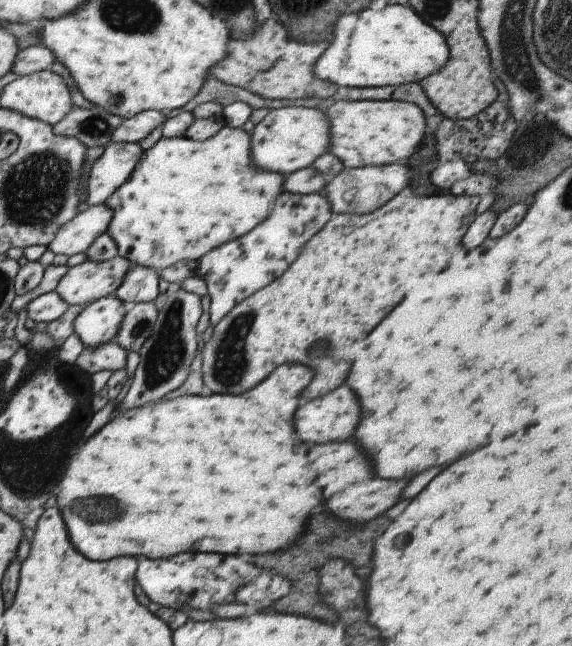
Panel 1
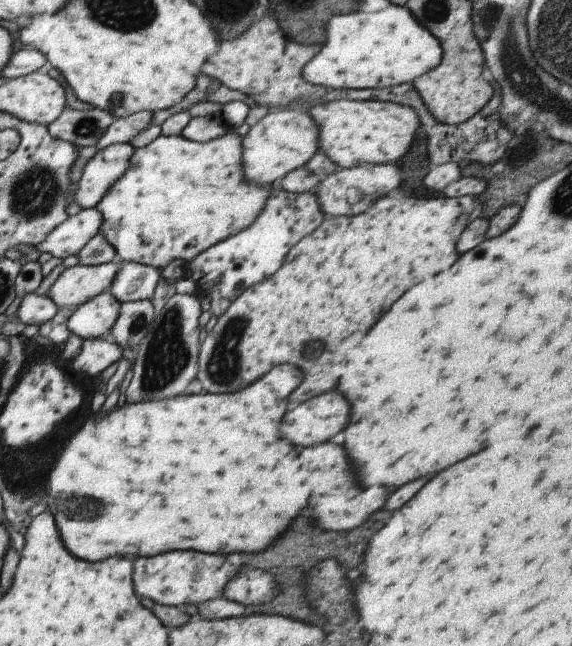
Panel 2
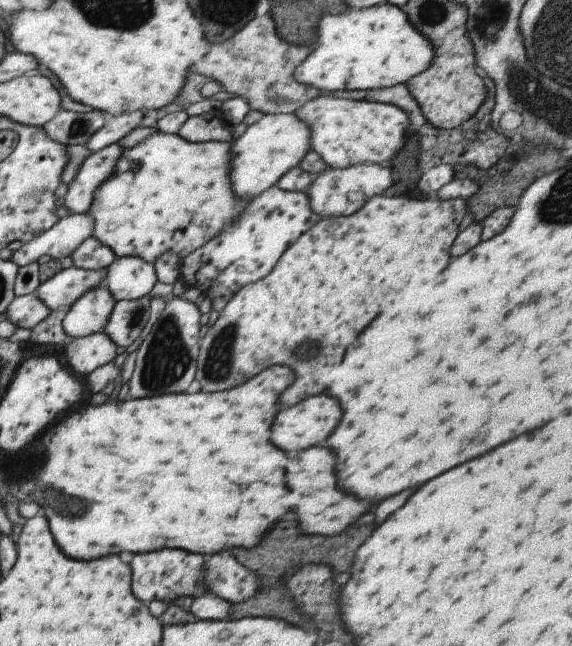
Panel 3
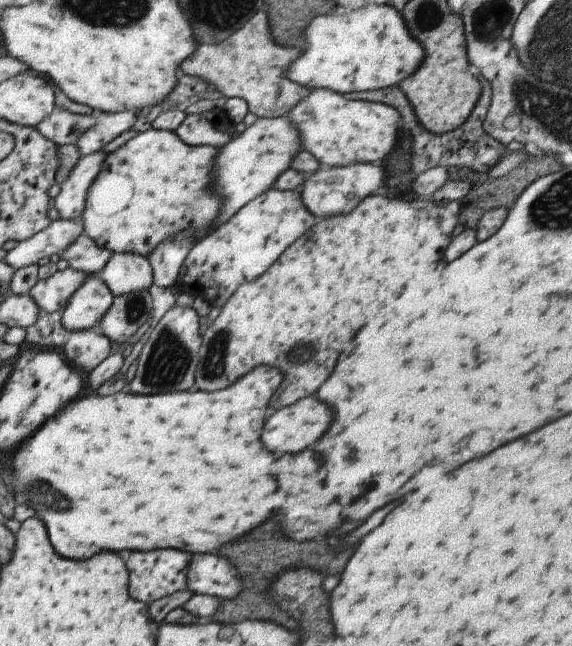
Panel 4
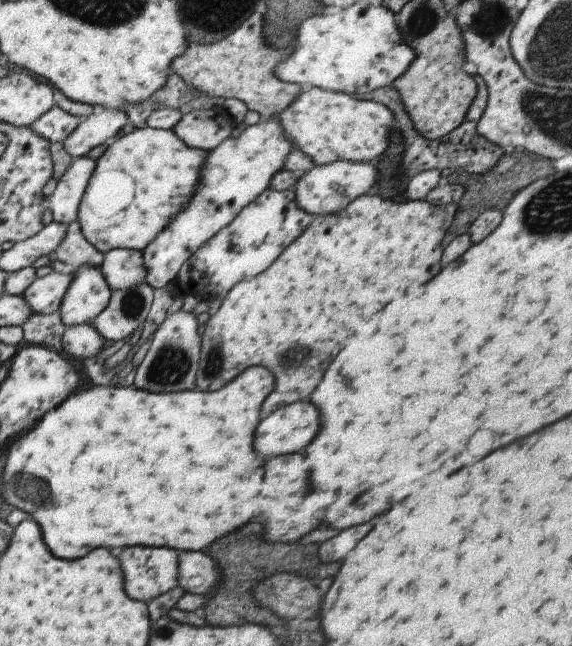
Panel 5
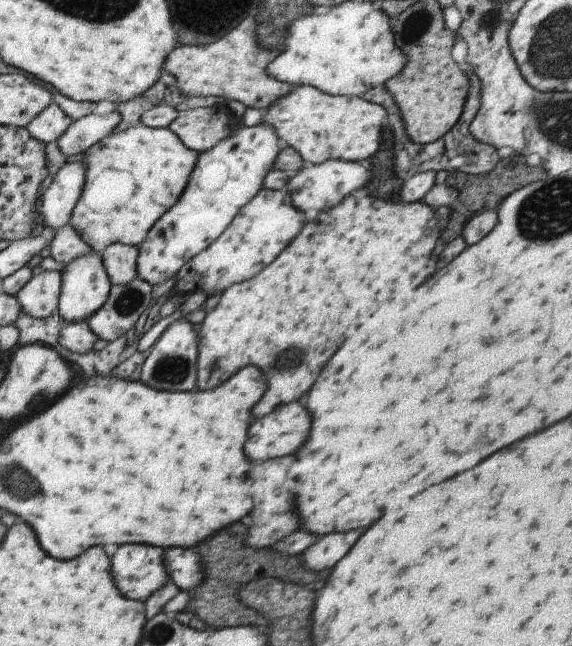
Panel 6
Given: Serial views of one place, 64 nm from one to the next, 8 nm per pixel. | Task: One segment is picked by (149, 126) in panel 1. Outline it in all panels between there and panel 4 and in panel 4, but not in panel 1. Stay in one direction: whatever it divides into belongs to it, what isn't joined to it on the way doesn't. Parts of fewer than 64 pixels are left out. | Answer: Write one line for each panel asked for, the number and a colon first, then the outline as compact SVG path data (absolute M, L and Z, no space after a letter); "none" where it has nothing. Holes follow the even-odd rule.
2: M137 112L137 114L131 114L127 118L119 118L115 120L107 130L105 134L101 136L101 140L95 144L99 150L111 146L111 144L129 144L129 140L139 134L141 130L153 126L153 112Z
3: M137 110L137 112L131 112L131 114L105 116L105 118L107 118L107 122L103 124L103 128L97 130L97 132L89 138L89 142L85 144L91 154L95 154L95 152L99 152L99 150L103 150L103 148L107 148L107 146L111 146L111 144L117 144L117 142L119 142L123 136L127 136L131 130L139 128L141 122L143 122L143 118L145 118L145 114Z
4: M123 110L119 114L99 112L97 114L97 124L91 126L89 130L85 130L75 140L75 146L79 148L81 158L99 152L107 142L111 142L113 138L117 138L121 132L133 130L135 120L137 120L135 112L123 112Z

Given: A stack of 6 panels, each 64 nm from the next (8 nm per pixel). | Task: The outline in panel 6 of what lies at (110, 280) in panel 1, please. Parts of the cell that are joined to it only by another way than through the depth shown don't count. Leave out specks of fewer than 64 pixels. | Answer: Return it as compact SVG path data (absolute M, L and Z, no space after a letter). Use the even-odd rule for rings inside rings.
M41 272L15 294L21 314L29 318L47 318L57 310L61 272Z

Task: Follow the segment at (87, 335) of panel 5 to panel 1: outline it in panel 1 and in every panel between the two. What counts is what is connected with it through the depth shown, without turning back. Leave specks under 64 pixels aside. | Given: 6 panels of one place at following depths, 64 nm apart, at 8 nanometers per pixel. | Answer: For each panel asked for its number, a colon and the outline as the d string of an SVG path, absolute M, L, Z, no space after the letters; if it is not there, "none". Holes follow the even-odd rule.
1: M115 340L109 344L103 344L99 348L83 348L83 352L77 356L75 366L89 374L97 372L115 372L119 368L125 368L125 356L129 352L121 348Z
2: M97 338L97 340L85 340L81 344L79 354L71 360L73 370L85 372L91 378L95 374L101 374L107 366L121 360L121 346L113 342L111 338Z
3: M103 332L85 338L71 338L65 346L67 346L65 358L77 374L89 376L95 368L113 362L117 358L115 356L117 344L111 342L109 336L105 336Z
4: M97 330L71 332L69 340L63 344L63 356L85 372L91 372L99 362L111 354L111 340Z

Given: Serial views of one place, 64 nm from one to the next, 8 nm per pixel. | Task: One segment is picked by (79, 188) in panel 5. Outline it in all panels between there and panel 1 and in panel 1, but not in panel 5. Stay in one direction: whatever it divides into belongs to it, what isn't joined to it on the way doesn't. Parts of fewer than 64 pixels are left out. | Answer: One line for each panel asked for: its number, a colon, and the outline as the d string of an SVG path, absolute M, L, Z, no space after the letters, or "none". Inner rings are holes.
1: M123 142L109 144L101 154L101 158L95 160L95 164L89 170L83 200L89 206L105 204L109 196L117 188L121 188L121 184L131 176L141 156L143 150L139 148L139 144L123 144Z
2: M111 144L99 150L85 166L77 190L73 192L73 202L83 210L95 208L103 196L117 184L117 180L127 172L135 148L129 144Z
3: M111 144L87 156L59 204L63 204L71 214L85 214L95 200L95 190L115 174L115 166L123 152L125 148Z
4: M95 152L89 156L83 156L75 168L71 170L69 178L55 188L51 206L57 208L61 220L79 220L85 212L85 200L91 184L103 170L103 164L107 160L107 152Z

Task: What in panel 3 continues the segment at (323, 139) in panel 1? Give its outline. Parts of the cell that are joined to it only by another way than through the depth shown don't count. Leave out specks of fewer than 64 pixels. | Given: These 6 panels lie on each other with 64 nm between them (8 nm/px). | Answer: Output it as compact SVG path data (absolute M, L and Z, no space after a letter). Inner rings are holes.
M265 114L245 134L231 142L231 184L239 198L257 198L279 182L283 174L297 168L311 152L311 128L297 114Z

